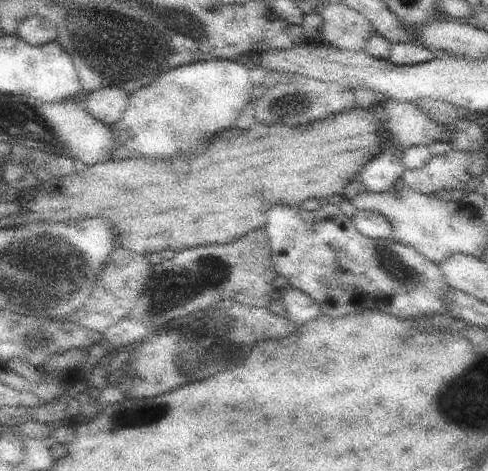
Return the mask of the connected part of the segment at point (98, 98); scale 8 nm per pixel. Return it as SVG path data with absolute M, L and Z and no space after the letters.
M105 86L84 96L85 109L91 116L112 126L121 121L130 93L117 86Z

